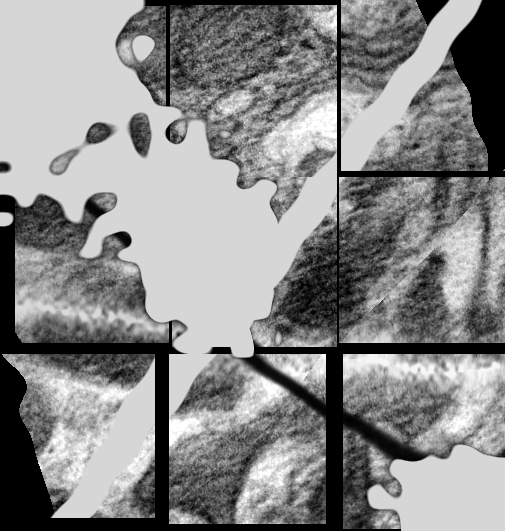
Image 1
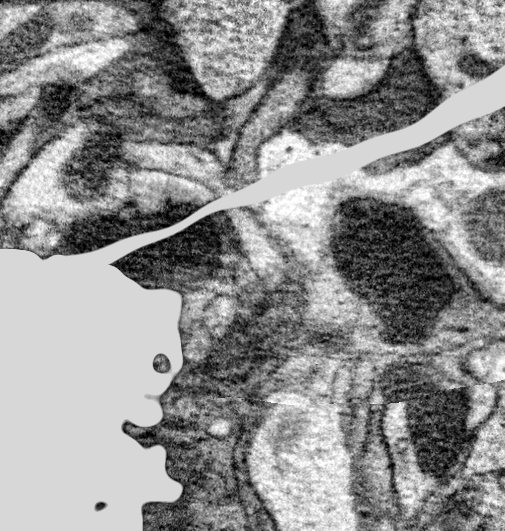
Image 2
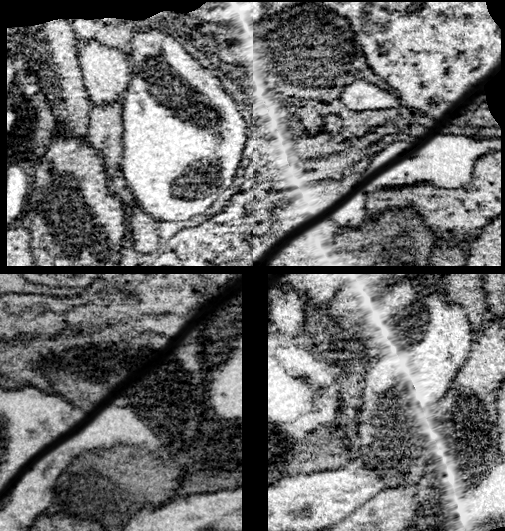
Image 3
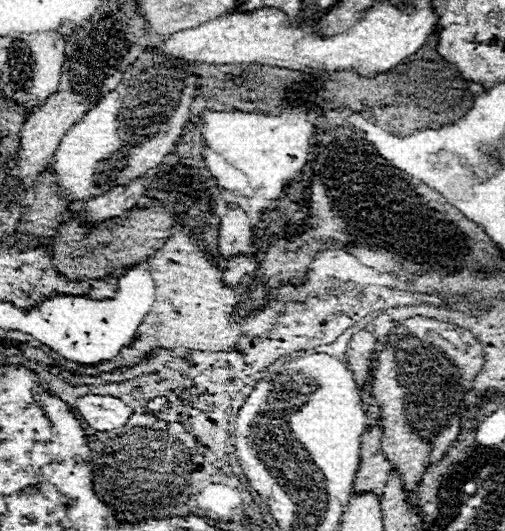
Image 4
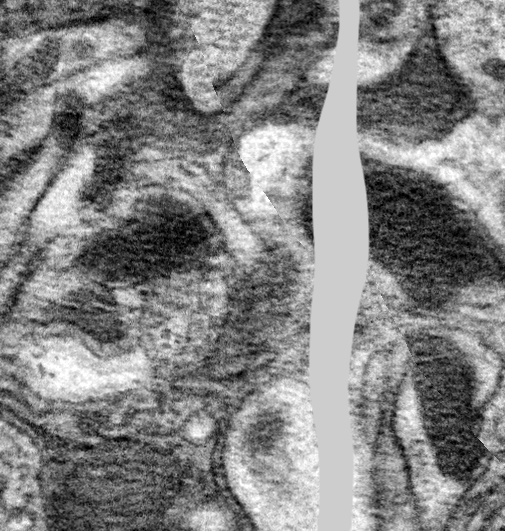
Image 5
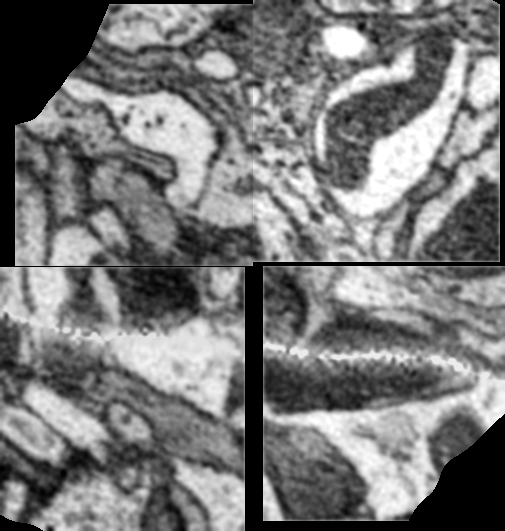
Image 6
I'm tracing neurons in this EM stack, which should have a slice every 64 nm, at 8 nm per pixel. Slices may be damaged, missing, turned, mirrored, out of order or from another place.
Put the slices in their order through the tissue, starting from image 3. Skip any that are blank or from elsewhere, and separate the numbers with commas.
3, 4, 6, 1, 5, 2

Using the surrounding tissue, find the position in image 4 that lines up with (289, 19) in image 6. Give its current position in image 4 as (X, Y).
(160, 494)

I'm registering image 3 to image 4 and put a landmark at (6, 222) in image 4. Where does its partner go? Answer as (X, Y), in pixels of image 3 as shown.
(487, 234)

